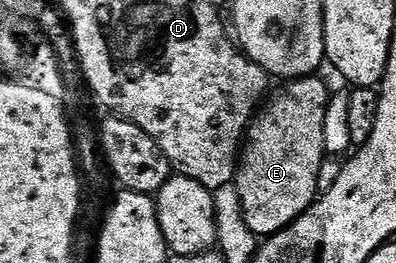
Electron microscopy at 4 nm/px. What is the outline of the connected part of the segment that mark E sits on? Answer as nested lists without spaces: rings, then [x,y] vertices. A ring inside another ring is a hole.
[[[303,77],[287,82],[286,88],[261,108],[260,114],[248,128],[244,150],[236,168],[236,184],[240,201],[243,203],[244,221],[257,237],[269,237],[278,231],[286,230],[294,220],[299,219],[308,210],[319,194],[318,174],[325,152],[324,117],[332,91],[331,88],[326,88],[324,80],[318,78]]]

